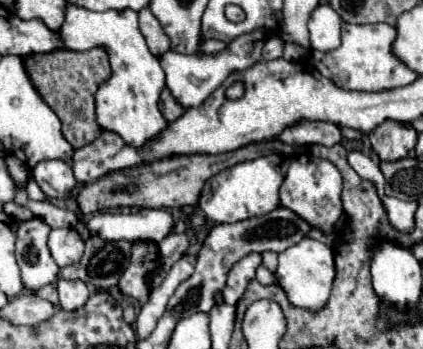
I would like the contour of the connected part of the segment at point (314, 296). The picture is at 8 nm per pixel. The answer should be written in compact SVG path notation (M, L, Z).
M301 239L297 245L279 253L279 267L275 271L281 287L285 289L289 301L295 307L305 307L311 311L319 311L325 301L329 299L333 277L335 277L335 263L333 263L333 249L315 239Z

